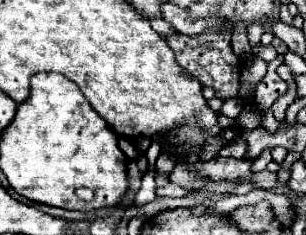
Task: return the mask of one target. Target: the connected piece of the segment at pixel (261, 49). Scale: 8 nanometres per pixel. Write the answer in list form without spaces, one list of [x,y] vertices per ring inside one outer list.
[[[256,45],[254,49],[252,49],[252,53],[256,55],[256,57],[260,57],[260,59],[264,59],[266,63],[268,61],[272,61],[278,53],[276,53],[276,49],[272,47],[272,45]]]

